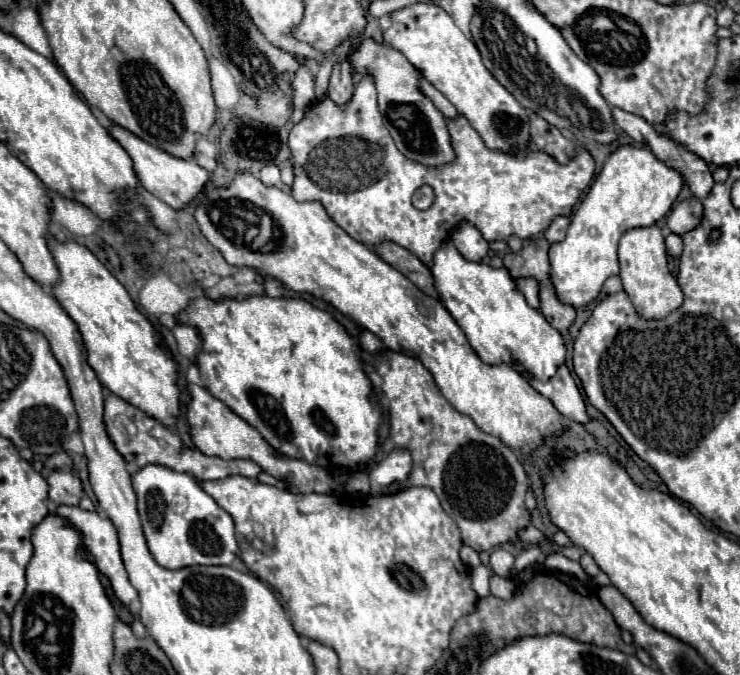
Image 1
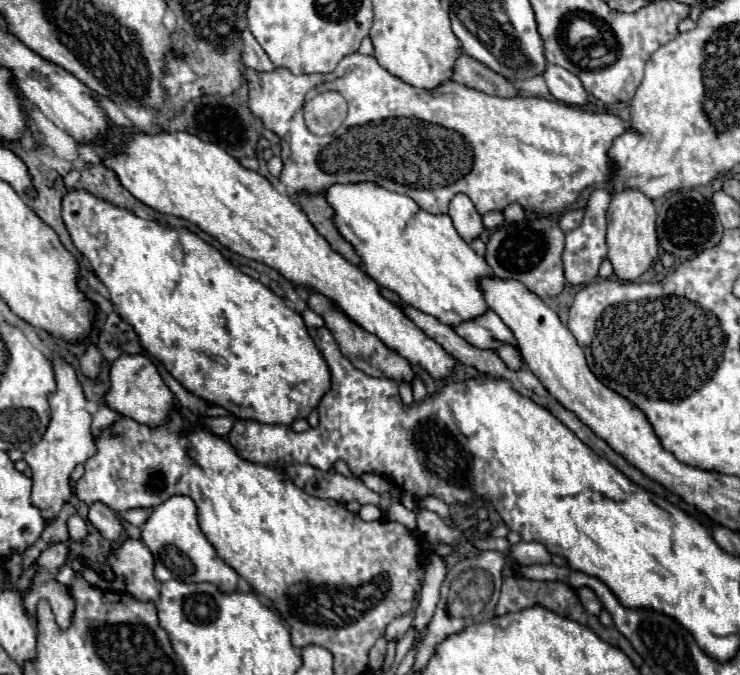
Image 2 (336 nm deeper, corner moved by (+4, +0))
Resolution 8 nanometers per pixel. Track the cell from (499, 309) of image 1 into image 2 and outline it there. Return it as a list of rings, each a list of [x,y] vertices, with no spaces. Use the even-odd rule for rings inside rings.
[[[352,182],[352,184],[332,184],[324,198],[334,210],[332,222],[338,228],[340,236],[354,246],[356,254],[362,258],[364,272],[374,278],[380,286],[396,292],[406,304],[438,318],[442,324],[460,324],[478,316],[482,308],[488,308],[478,292],[478,276],[492,276],[486,268],[486,260],[478,256],[456,232],[448,214],[430,214],[424,212],[410,196],[390,192],[374,182]]]

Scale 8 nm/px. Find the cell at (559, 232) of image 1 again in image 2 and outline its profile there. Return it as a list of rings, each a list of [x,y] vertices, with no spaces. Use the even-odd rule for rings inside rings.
[[[582,208],[566,212],[566,214],[560,218],[560,228],[562,228],[564,232],[570,232],[570,230],[578,228],[578,224],[582,222],[582,216],[584,216],[584,210],[582,210]]]

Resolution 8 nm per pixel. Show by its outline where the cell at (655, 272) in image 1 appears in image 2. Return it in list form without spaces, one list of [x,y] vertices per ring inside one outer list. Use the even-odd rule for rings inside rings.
[[[624,188],[612,194],[606,218],[608,218],[608,234],[606,234],[608,260],[614,266],[614,274],[620,280],[636,280],[650,268],[650,264],[658,256],[656,208],[652,200],[644,196],[640,190]]]

